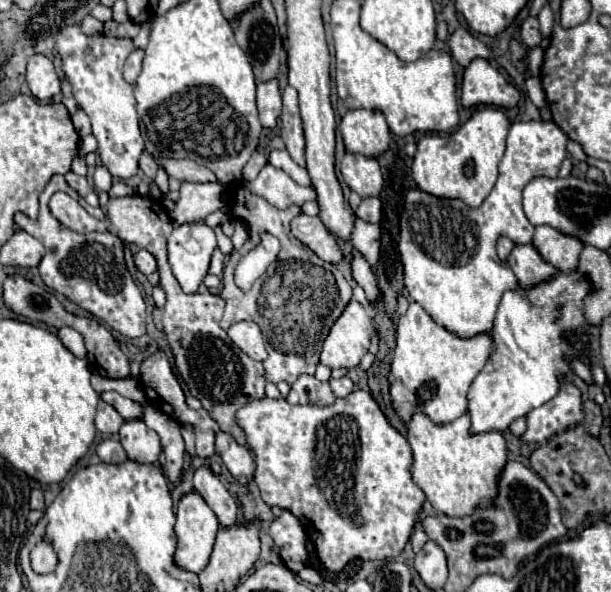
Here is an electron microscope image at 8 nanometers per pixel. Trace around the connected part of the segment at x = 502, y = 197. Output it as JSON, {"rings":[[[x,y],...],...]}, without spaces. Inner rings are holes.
{"rings":[[[537,119],[527,123],[513,123],[507,137],[507,151],[499,163],[499,179],[493,191],[479,207],[469,207],[461,199],[435,197],[431,193],[421,191],[419,187],[411,187],[407,191],[399,219],[399,239],[397,239],[397,249],[403,261],[403,275],[405,275],[403,281],[409,295],[433,317],[433,321],[457,333],[459,337],[473,337],[477,333],[489,333],[493,329],[493,317],[503,291],[515,289],[519,285],[509,265],[499,261],[495,253],[495,243],[503,235],[515,243],[531,241],[535,227],[529,223],[529,219],[523,213],[521,191],[533,177],[539,175],[557,177],[561,161],[567,157],[567,149],[565,149],[567,141],[569,137],[553,121]]]}

